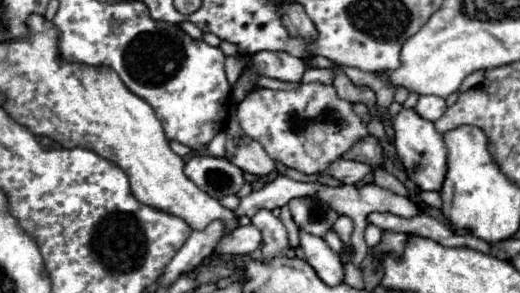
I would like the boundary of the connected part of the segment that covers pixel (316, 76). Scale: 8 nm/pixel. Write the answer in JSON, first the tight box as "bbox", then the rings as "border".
{"bbox":[302,69,334,85],"border":[[[306,69],[302,83],[324,83],[324,85],[332,85],[334,81],[334,73],[330,69]]]}

